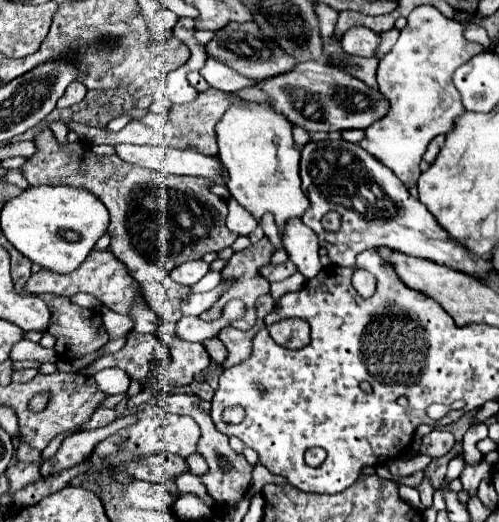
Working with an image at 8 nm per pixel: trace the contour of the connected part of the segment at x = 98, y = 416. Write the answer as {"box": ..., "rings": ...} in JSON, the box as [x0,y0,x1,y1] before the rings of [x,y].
{"box":[66,408,118,435],"rings":[[[100,408],[97,411],[94,412],[92,417],[90,418],[90,421],[86,422],[84,425],[80,426],[78,429],[72,431],[72,432],[66,432],[66,435],[71,435],[72,433],[76,431],[81,430],[90,430],[90,429],[96,429],[98,427],[103,427],[104,425],[107,425],[108,423],[111,423],[118,419],[118,413],[114,409],[109,408]]]}

